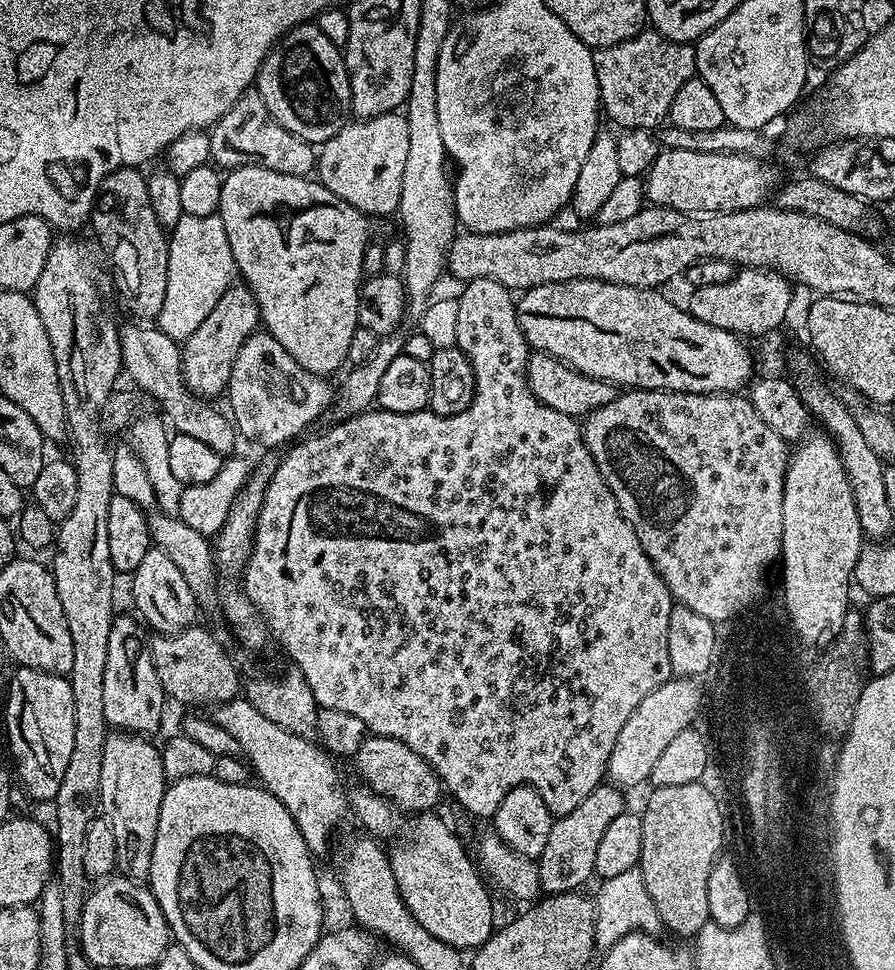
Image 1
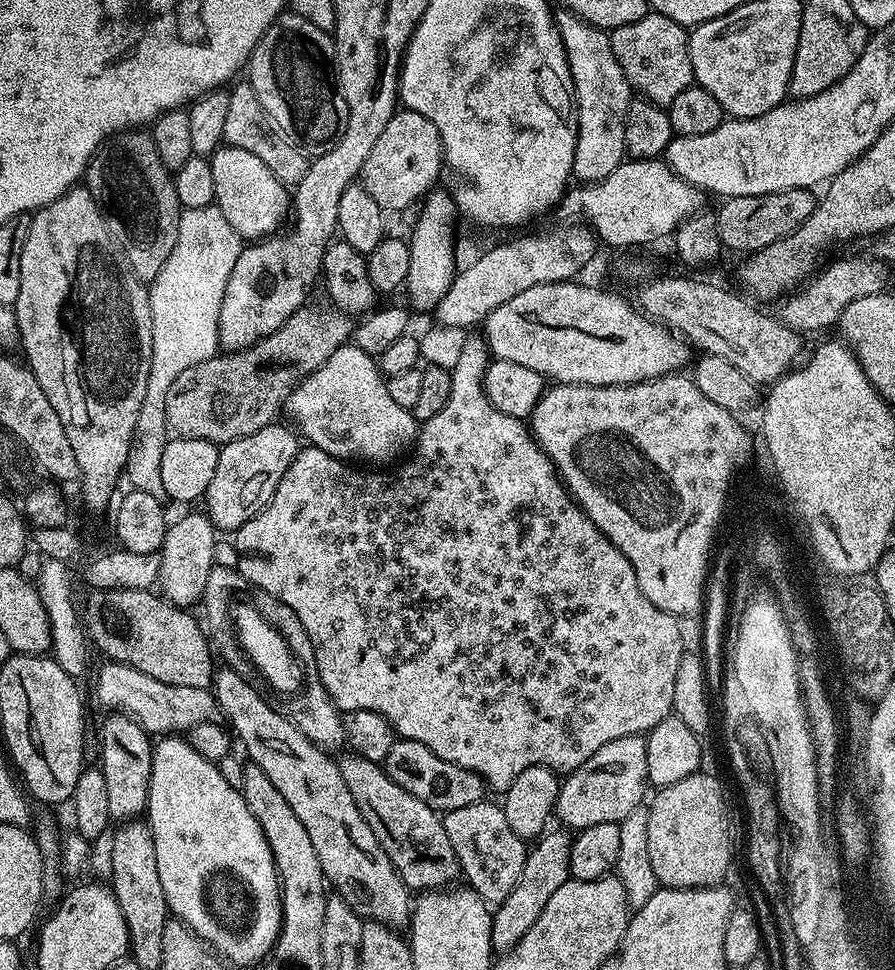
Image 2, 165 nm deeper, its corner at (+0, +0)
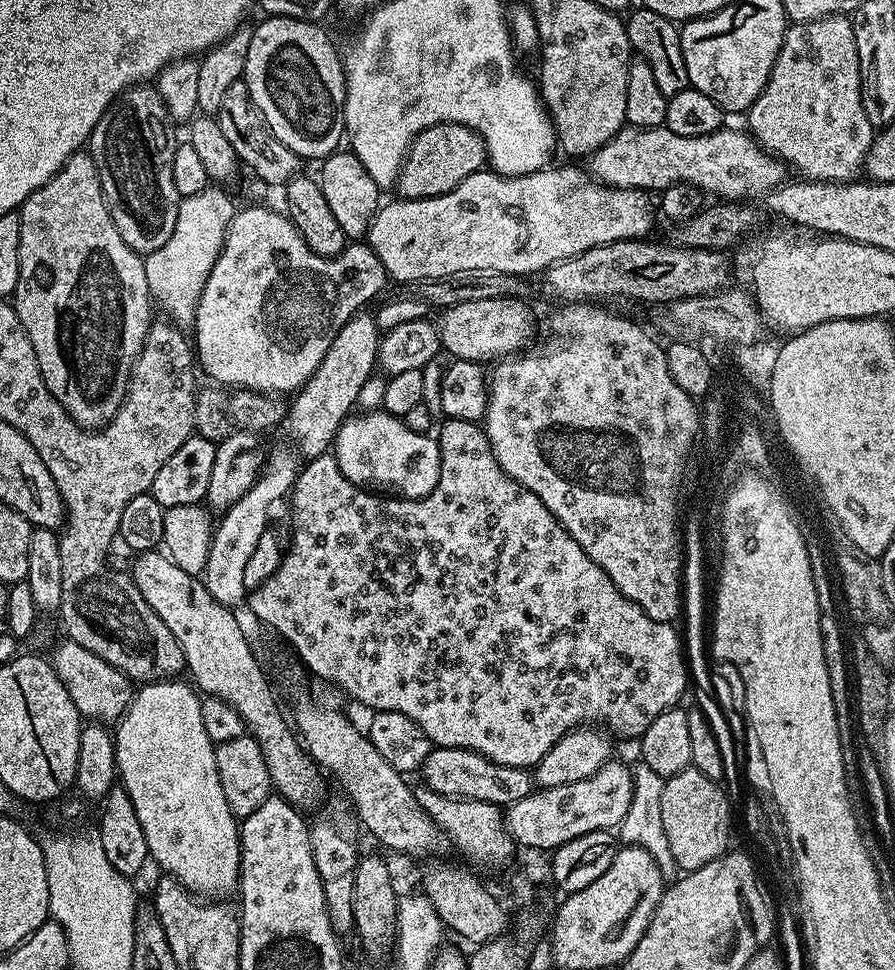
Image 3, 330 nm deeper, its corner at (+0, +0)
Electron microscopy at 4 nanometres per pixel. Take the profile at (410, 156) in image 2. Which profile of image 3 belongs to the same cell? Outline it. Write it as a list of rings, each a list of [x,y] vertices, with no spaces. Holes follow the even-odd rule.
[[[435,124],[419,132],[412,140],[412,147],[404,157],[404,165],[400,168],[400,177],[395,187],[400,188],[399,195],[405,200],[441,196],[454,190],[462,178],[470,178],[470,174],[481,171],[487,159],[488,149],[474,129],[461,124]]]

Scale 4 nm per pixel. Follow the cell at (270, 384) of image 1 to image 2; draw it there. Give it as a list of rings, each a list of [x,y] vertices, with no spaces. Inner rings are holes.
[[[354,342],[343,344],[338,350],[334,350],[334,354],[330,354],[330,358],[326,358],[326,362],[318,366],[318,370],[301,380],[284,401],[283,411],[286,416],[288,412],[287,419],[311,447],[326,450],[326,454],[345,462],[361,460],[364,463],[361,465],[364,466],[388,466],[399,461],[415,445],[418,435],[418,421],[412,417],[409,409],[394,402],[379,363]]]

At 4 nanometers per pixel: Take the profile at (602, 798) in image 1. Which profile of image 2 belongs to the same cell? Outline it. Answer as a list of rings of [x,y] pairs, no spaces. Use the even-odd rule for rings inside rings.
[[[564,830],[552,831],[545,831],[531,845],[526,862],[522,866],[522,878],[518,882],[518,886],[514,886],[514,890],[510,890],[510,894],[504,901],[495,905],[492,912],[493,953],[503,954],[511,950],[520,941],[522,934],[526,934],[526,930],[530,930],[530,926],[534,926],[534,922],[538,922],[538,914],[542,914],[542,910],[546,910],[546,902],[550,902],[554,890],[558,890],[558,886],[562,886],[570,878],[568,855],[572,849],[573,837]]]

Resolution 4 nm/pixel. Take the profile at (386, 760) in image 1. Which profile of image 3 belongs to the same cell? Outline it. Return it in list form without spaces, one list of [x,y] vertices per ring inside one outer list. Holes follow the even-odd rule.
[[[433,747],[432,753],[424,763],[422,775],[423,787],[443,796],[452,796],[455,800],[473,800],[507,806],[526,798],[534,791],[534,776],[529,769],[502,766],[465,748]]]

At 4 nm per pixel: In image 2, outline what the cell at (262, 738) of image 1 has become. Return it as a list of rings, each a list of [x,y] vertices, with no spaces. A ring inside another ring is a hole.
[[[104,662],[96,672],[96,685],[92,692],[96,695],[98,707],[109,708],[107,711],[112,714],[129,716],[156,738],[187,734],[194,726],[198,726],[198,722],[210,722],[218,716],[216,698],[208,688],[170,686],[128,664]]]

